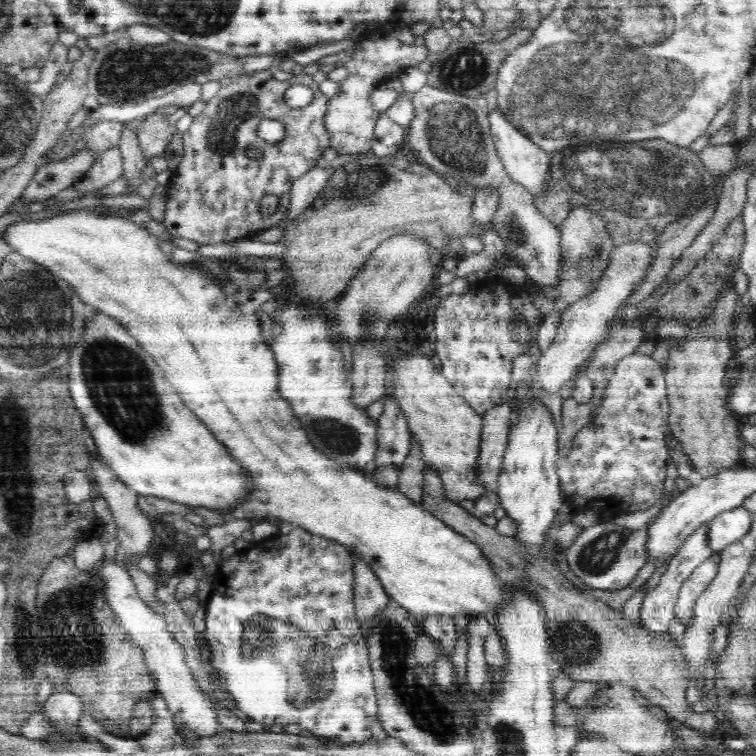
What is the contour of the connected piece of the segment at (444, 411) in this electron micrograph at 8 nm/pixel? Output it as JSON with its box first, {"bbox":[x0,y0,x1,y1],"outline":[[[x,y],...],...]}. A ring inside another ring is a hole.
{"bbox":[387,350,486,503],"outline":[[[405,350],[394,352],[390,356],[387,386],[404,411],[411,437],[420,443],[426,467],[440,475],[447,500],[463,503],[485,496],[486,486],[481,486],[477,475],[485,419],[454,390],[440,367],[427,356],[405,354]]]}

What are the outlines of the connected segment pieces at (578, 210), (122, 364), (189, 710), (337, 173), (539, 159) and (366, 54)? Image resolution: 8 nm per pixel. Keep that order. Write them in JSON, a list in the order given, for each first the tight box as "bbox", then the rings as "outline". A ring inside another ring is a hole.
[{"bbox":[555,205,613,308],"outline":[[[584,205],[574,207],[569,212],[569,215],[562,221],[560,232],[560,245],[562,245],[565,262],[560,272],[560,282],[555,287],[555,296],[565,302],[568,308],[573,302],[595,289],[604,269],[608,267],[613,246],[612,237],[606,229],[604,219]]]},{"bbox":[68,312,254,510],"outline":[[[96,312],[85,320],[78,344],[70,350],[68,380],[74,407],[90,432],[103,462],[108,464],[122,483],[134,493],[172,500],[174,503],[210,510],[228,509],[242,504],[254,492],[246,470],[228,454],[228,450],[212,436],[180,400],[178,394],[166,394],[170,384],[152,356],[136,342],[130,332],[111,316]]]},{"bbox":[95,537,224,738],"outline":[[[116,537],[108,539],[103,545],[105,548],[103,561],[95,572],[106,587],[104,590],[106,603],[110,605],[132,640],[143,650],[145,665],[156,679],[156,694],[162,695],[165,700],[175,726],[187,728],[194,735],[205,738],[220,734],[224,728],[221,727],[214,712],[213,700],[199,687],[192,671],[185,663],[187,657],[185,648],[168,631],[164,615],[155,613],[144,600],[140,599],[130,573],[114,563],[119,546]]]},{"bbox":[282,154,491,306],"outline":[[[396,154],[387,157],[376,155],[362,156],[352,159],[333,170],[326,186],[316,196],[316,200],[300,214],[294,222],[286,223],[282,232],[282,241],[286,241],[286,250],[282,252],[283,267],[289,270],[288,280],[290,299],[309,298],[311,306],[316,302],[336,299],[350,280],[359,272],[369,256],[384,240],[402,233],[412,233],[426,239],[430,245],[430,253],[438,256],[452,252],[449,241],[452,237],[459,240],[461,236],[482,237],[491,225],[479,226],[472,218],[473,192],[465,184],[460,192],[454,191],[443,177],[421,161],[405,158]]]},{"bbox":[489,108,550,194],"outline":[[[497,108],[489,116],[490,134],[492,135],[498,158],[503,162],[506,172],[518,184],[521,184],[528,192],[542,194],[548,188],[550,180],[550,155],[542,150],[529,137],[518,131]]]},{"bbox":[326,34,429,155],"outline":[[[366,34],[360,43],[362,50],[355,51],[344,65],[348,76],[340,82],[340,91],[327,103],[326,131],[330,135],[330,147],[339,155],[364,153],[371,149],[376,120],[382,113],[372,106],[370,93],[380,84],[400,76],[406,67],[416,67],[427,61],[429,53],[425,45],[408,46],[388,35]]]}]

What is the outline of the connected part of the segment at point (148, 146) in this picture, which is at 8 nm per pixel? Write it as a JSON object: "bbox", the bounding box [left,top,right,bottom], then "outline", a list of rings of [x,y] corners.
{"bbox":[137,110,173,160],"outline":[[[156,110],[146,117],[137,130],[137,137],[147,160],[151,160],[154,156],[163,156],[173,133],[167,116],[161,110]]]}

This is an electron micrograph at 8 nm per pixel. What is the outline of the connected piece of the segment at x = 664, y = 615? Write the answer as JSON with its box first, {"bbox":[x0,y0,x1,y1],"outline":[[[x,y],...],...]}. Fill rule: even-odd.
{"bbox":[638,524,712,633],"outline":[[[704,524],[702,528],[698,528],[698,532],[688,536],[684,544],[679,548],[679,551],[671,558],[667,564],[666,572],[662,574],[660,582],[657,586],[650,591],[644,598],[638,624],[640,627],[650,631],[650,633],[663,633],[668,631],[670,622],[675,620],[676,611],[675,607],[679,598],[679,593],[682,587],[682,583],[696,570],[699,564],[702,564],[704,560],[710,559],[712,551],[710,551],[710,543],[708,543],[709,524]]]}

